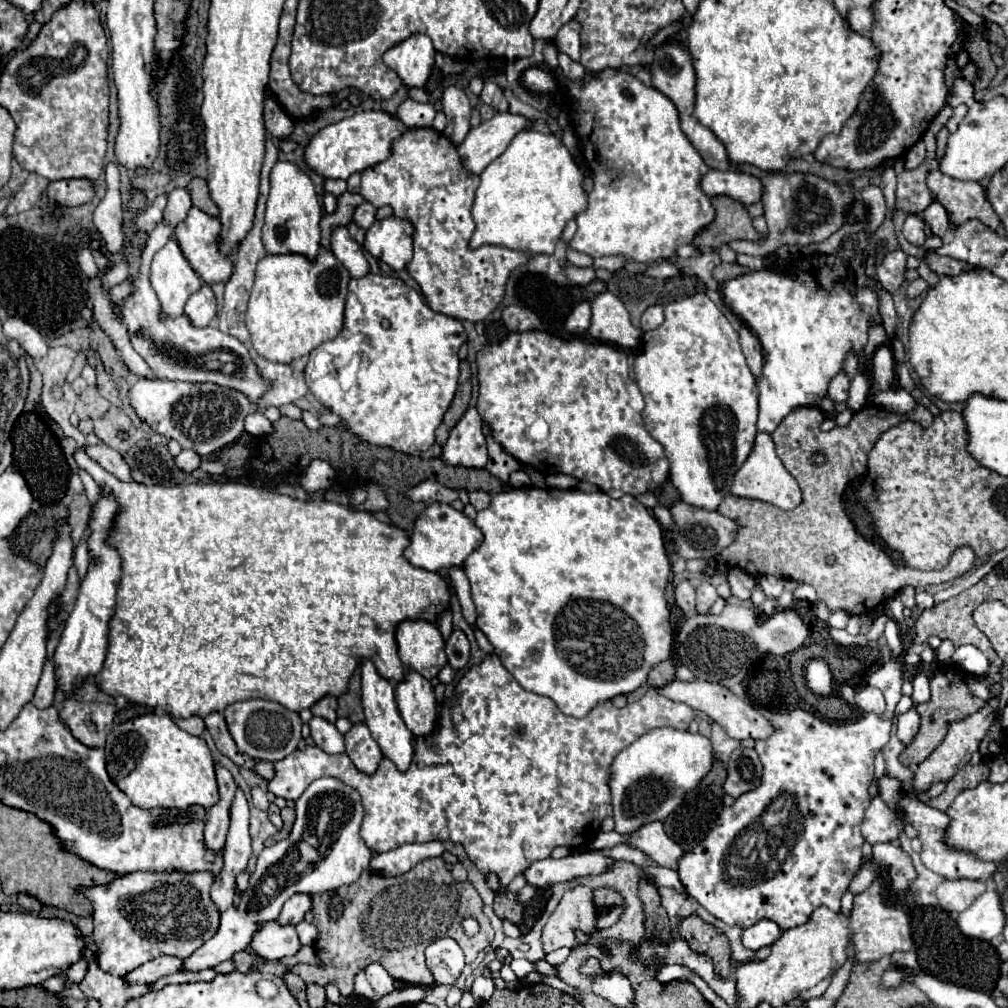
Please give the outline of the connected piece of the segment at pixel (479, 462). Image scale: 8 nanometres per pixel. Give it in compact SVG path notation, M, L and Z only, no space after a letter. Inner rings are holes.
M471 406L465 416L453 426L447 442L443 444L441 458L451 466L485 468L487 446L481 432L481 416L475 406Z

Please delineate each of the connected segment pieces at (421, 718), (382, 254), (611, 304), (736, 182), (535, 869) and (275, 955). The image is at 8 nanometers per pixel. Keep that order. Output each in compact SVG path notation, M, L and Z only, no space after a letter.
M409 670L405 682L395 684L395 700L403 722L415 736L429 736L435 732L437 706L429 680Z
M389 216L385 220L377 220L365 232L363 248L381 262L389 264L393 270L403 270L407 262L413 258L413 244L411 244L411 224Z
M601 292L593 302L593 318L589 334L595 340L615 344L623 350L633 350L641 342L641 330L629 320L629 312L623 302L611 292Z
M709 170L701 176L699 184L707 196L729 196L745 206L759 202L761 198L761 182L751 174Z
M577 852L559 860L545 858L541 862L533 862L533 866L525 870L525 878L529 884L543 888L557 882L571 882L581 876L599 876L611 870L613 864L615 860L601 852Z
M273 920L265 922L265 926L261 926L261 930L253 936L251 948L263 958L279 960L297 954L301 950L301 942L295 926L279 926Z

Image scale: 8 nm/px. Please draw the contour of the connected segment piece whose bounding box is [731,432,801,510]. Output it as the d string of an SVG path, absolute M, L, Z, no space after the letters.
M757 432L751 454L747 456L745 464L735 474L735 482L733 482L731 494L733 496L741 496L741 498L761 500L761 502L773 504L773 506L777 506L781 510L793 510L795 506L799 506L799 502L801 502L801 490L797 486L797 480L787 472L787 468L779 460L779 456L775 452L775 442L773 442L771 434Z

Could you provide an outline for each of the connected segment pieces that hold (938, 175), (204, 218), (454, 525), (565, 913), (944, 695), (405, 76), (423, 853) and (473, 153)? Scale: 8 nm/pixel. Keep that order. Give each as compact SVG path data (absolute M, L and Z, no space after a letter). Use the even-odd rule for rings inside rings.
M933 170L927 176L927 186L933 192L933 198L947 208L955 224L963 224L969 218L979 218L983 224L989 224L991 230L999 232L1001 220L991 208L987 194L979 182L961 182L945 176L941 170ZM975 206L981 208L981 216L979 210L975 214Z
M191 208L187 218L175 226L175 240L181 246L181 252L185 254L187 262L193 266L193 270L197 270L199 278L203 282L207 282L207 284L211 284L211 282L227 282L231 272L233 272L231 258L219 254L219 248L217 248L219 230L221 230L219 220L213 218L213 216L207 216L205 212L201 212L197 208Z
M431 504L415 520L415 530L411 534L411 544L405 550L405 558L417 568L441 572L451 566L461 566L465 558L481 546L481 542L483 532L465 512L457 512L449 504Z
M575 886L563 894L561 904L549 918L543 928L543 948L545 953L559 948L575 948L575 932L581 930L585 934L599 932L599 908L593 900L593 890L587 886Z
M949 666L947 670L933 674L929 702L923 702L923 704L917 704L915 706L915 710L921 716L921 728L917 732L917 738L901 754L901 762L905 766L915 768L919 762L923 762L943 742L943 738L945 738L945 734L947 734L947 730L949 730L949 726L953 722L965 720L967 716L979 712L985 706L985 702L981 698L977 698L975 694L969 692L967 678L969 678L969 674L965 674L965 670L961 666Z
M415 34L415 36L409 36L407 40L395 44L393 48L389 48L385 54L383 54L383 62L397 72L397 76L401 78L401 82L409 88L423 88L429 74L431 74L431 68L435 64L435 48L431 44L431 40L425 36L425 34Z
M439 840L427 842L427 844L405 844L373 858L371 870L381 876L397 876L397 874L409 872L417 862L425 858L443 856L443 854L445 854L445 846Z
M499 112L491 120L481 122L467 134L465 142L459 144L459 154L467 170L481 174L489 166L489 162L493 162L493 158L505 152L515 134L529 130L531 124L533 122L529 118L511 112Z

